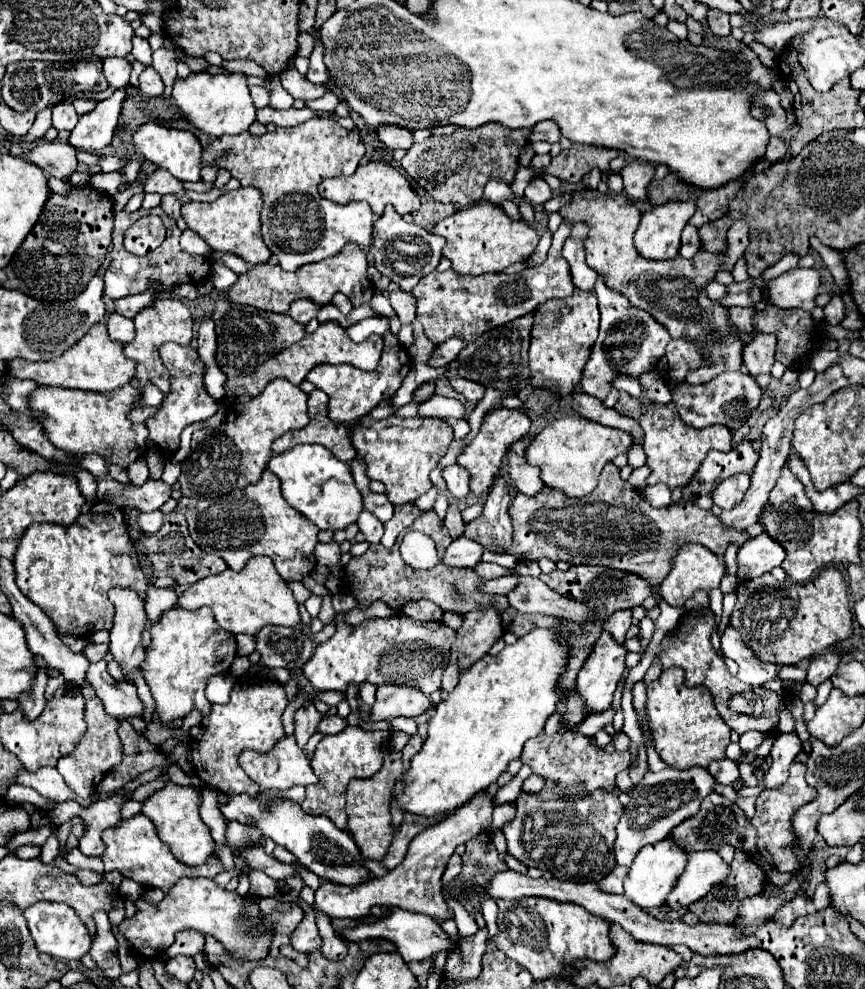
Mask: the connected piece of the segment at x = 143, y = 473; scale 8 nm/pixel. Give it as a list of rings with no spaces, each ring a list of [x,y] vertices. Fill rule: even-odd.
[[[144,458],[136,460],[134,464],[130,464],[128,478],[130,478],[130,484],[134,484],[134,486],[142,486],[148,480],[148,468],[146,468]]]

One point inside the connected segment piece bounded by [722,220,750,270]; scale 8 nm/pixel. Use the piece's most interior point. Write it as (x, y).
(738, 239)

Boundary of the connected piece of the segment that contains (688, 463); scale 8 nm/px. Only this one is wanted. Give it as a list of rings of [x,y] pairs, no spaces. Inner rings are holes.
[[[622,392],[614,410],[620,412],[620,414],[626,414],[626,416],[632,416],[634,420],[638,420],[640,428],[644,430],[646,464],[652,468],[652,474],[648,476],[648,484],[664,482],[670,490],[684,488],[686,484],[690,484],[690,480],[698,472],[708,450],[714,448],[714,450],[720,450],[720,452],[728,452],[732,448],[730,446],[732,432],[726,426],[708,426],[708,428],[702,428],[702,430],[686,426],[680,420],[674,402],[668,402],[668,404],[642,402],[642,400],[632,398],[630,394]]]

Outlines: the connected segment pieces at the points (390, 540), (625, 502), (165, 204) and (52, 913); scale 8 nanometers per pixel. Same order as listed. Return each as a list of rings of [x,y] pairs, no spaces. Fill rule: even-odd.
[[[414,504],[396,506],[396,508],[394,508],[394,516],[384,524],[382,544],[384,544],[386,548],[390,548],[390,546],[396,542],[398,534],[400,534],[404,528],[412,526],[412,522],[414,522],[420,514],[422,514],[422,510],[418,510]]]
[[[610,462],[604,466],[598,486],[594,492],[588,496],[578,498],[566,498],[564,492],[552,490],[552,488],[542,488],[534,496],[524,496],[516,494],[510,510],[508,510],[514,526],[514,542],[512,542],[512,552],[518,560],[540,560],[540,558],[550,558],[552,562],[568,562],[568,564],[600,564],[608,566],[614,570],[624,570],[624,572],[634,572],[644,576],[654,588],[660,586],[660,582],[666,578],[666,574],[672,568],[676,550],[682,544],[696,542],[704,544],[710,548],[714,554],[724,556],[726,548],[736,542],[744,544],[750,540],[750,534],[746,530],[736,530],[736,528],[726,528],[720,520],[720,516],[712,514],[710,510],[702,510],[694,504],[688,504],[680,500],[678,504],[670,504],[668,508],[652,508],[638,490],[634,490],[628,482],[622,482],[618,476],[618,468]]]
[[[162,196],[162,202],[160,202],[160,208],[170,216],[170,218],[174,218],[174,220],[178,220],[180,218],[180,200],[176,198],[176,196]]]
[[[40,900],[38,904],[32,904],[30,908],[26,908],[24,916],[28,920],[28,930],[40,952],[50,954],[58,960],[80,960],[90,950],[92,936],[88,934],[82,920],[78,920],[78,914],[68,904]]]

